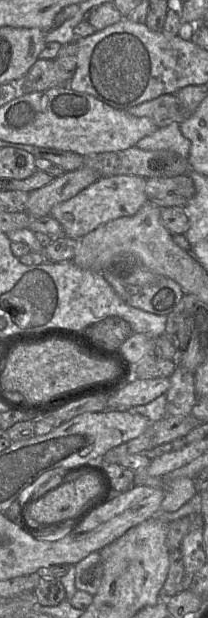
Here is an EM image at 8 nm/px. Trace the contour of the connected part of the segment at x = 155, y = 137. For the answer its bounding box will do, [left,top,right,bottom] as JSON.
[135,122,191,158]

